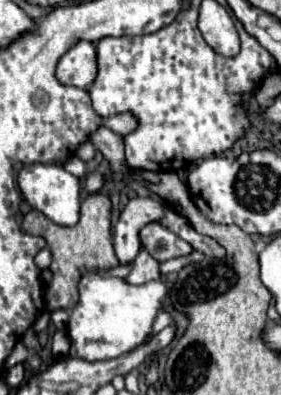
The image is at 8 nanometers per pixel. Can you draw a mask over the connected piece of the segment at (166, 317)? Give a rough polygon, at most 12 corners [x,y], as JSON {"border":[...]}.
{"border":[[160,311],[149,338],[172,323],[172,317]]}

